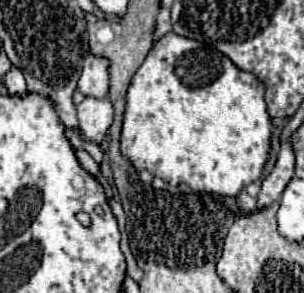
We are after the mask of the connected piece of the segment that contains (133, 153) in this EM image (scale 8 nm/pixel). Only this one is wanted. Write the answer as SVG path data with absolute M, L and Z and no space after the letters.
M170 31L154 41L148 57L132 77L126 93L120 141L122 155L128 157L138 171L146 169L170 185L186 183L194 191L238 197L242 189L262 177L270 155L272 119L266 111L264 91L264 85L252 73L240 71L226 55Z

